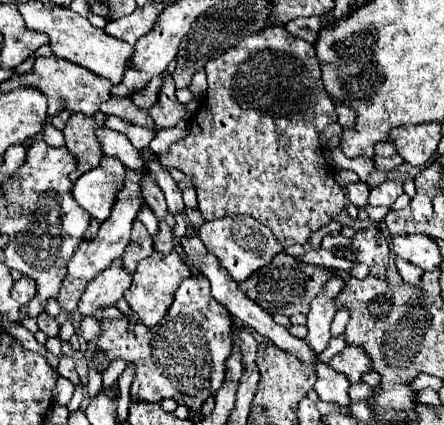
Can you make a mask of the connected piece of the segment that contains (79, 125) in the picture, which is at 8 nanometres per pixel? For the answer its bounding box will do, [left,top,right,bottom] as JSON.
[65,113,105,175]

